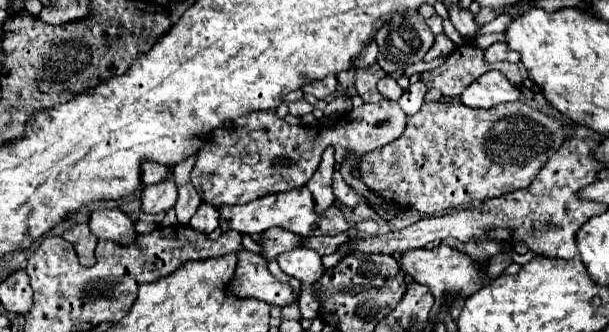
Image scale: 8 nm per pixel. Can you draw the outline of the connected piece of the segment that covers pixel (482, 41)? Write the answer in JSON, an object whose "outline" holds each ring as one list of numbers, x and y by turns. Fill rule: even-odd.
{"outline":[[500,32,500,34,484,34,484,36,478,36,478,38,474,40,474,44,476,44,478,48,488,48,488,46,492,46,494,42,506,42,506,34,504,34,504,32]]}

